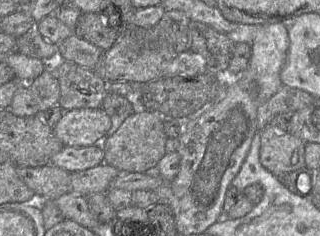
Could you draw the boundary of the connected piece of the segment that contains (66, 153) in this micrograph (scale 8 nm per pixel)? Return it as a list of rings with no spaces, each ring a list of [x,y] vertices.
[[[98,144],[85,147],[64,146],[50,160],[51,165],[63,168],[70,173],[93,168],[103,163],[105,163],[104,151]]]

